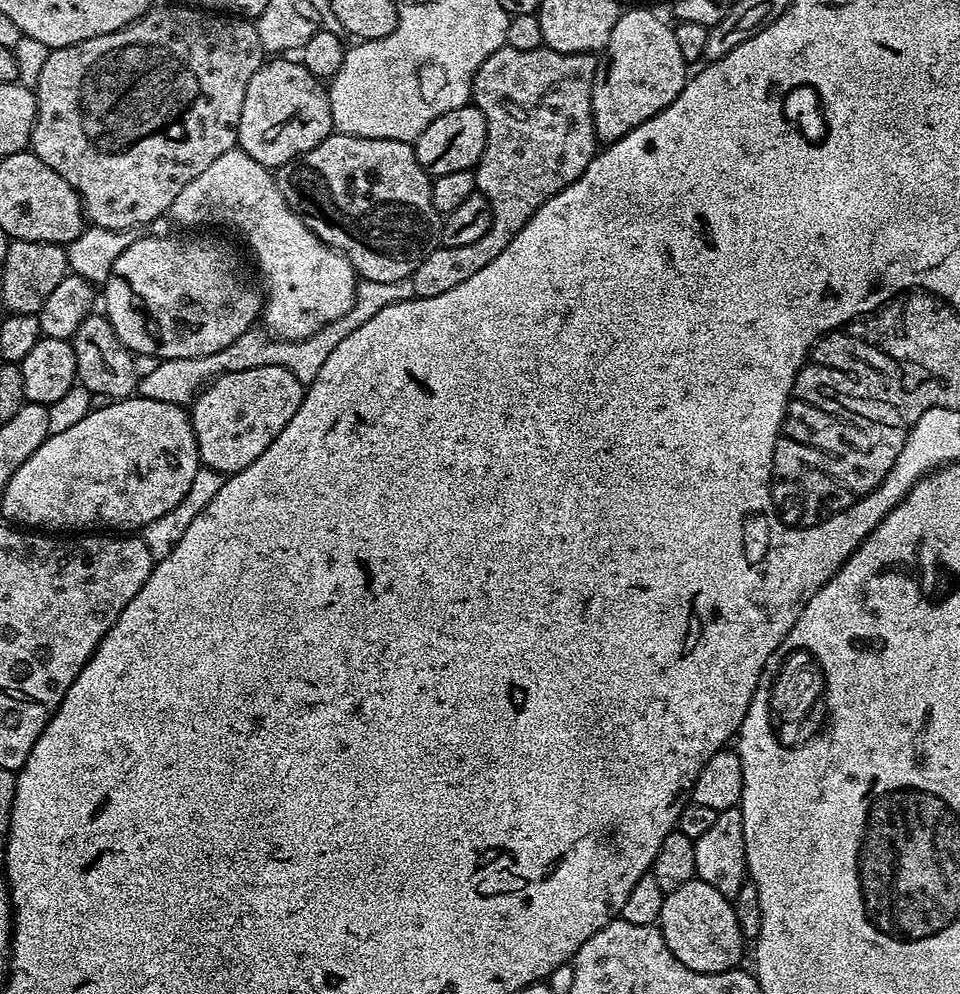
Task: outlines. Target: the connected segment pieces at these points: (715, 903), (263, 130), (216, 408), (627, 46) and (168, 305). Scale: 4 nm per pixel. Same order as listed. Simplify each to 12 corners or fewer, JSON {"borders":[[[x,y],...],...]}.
{"borders":[[[694,878],[658,927],[695,972],[728,972],[746,937],[733,901]],[[296,58],[256,71],[238,147],[270,170],[333,135],[327,87]],[[282,366],[227,372],[190,404],[201,465],[246,470],[298,414]],[[621,11],[592,83],[610,145],[682,94],[671,23]],[[141,235],[103,315],[137,357],[226,350],[261,289],[224,240]]]}

